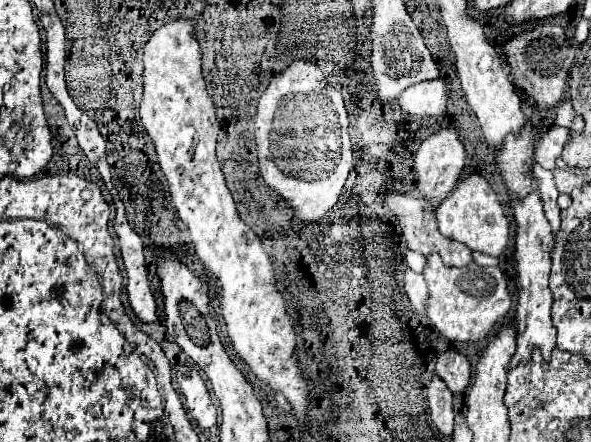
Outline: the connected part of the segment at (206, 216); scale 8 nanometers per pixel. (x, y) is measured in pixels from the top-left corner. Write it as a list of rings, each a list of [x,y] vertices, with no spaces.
[[[172,19],[167,21],[159,31],[155,31],[145,45],[143,63],[143,99],[141,99],[141,121],[145,131],[155,143],[155,149],[159,149],[159,167],[163,175],[169,181],[169,191],[175,203],[175,209],[181,217],[181,221],[187,225],[191,233],[193,247],[197,251],[197,257],[203,261],[203,265],[209,269],[213,277],[219,279],[223,291],[221,291],[221,307],[223,317],[227,323],[229,339],[237,351],[237,355],[251,367],[251,371],[265,381],[273,391],[281,391],[291,407],[295,409],[295,415],[302,421],[307,421],[307,411],[311,405],[310,393],[307,393],[307,381],[301,377],[301,371],[297,367],[297,359],[293,355],[295,349],[295,331],[289,321],[289,315],[285,311],[285,301],[275,289],[275,275],[271,261],[267,253],[261,247],[261,239],[247,229],[247,225],[241,221],[237,207],[233,203],[233,197],[225,185],[219,161],[215,157],[215,143],[217,143],[217,131],[219,123],[215,117],[213,101],[207,93],[203,75],[201,75],[201,49],[199,43],[193,37],[195,29],[191,21],[187,19]]]

